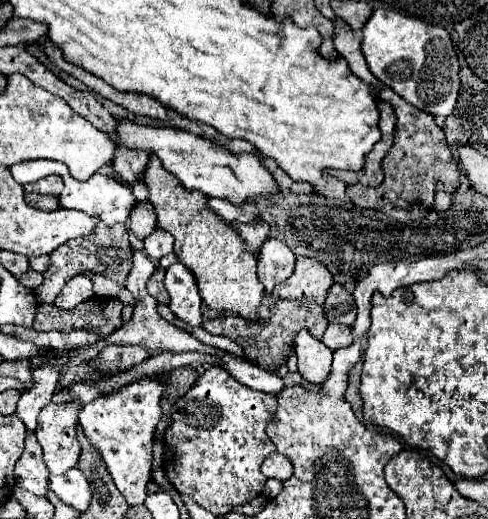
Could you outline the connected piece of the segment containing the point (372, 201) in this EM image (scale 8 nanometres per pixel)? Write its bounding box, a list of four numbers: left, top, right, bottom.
[336,27,460,221]

